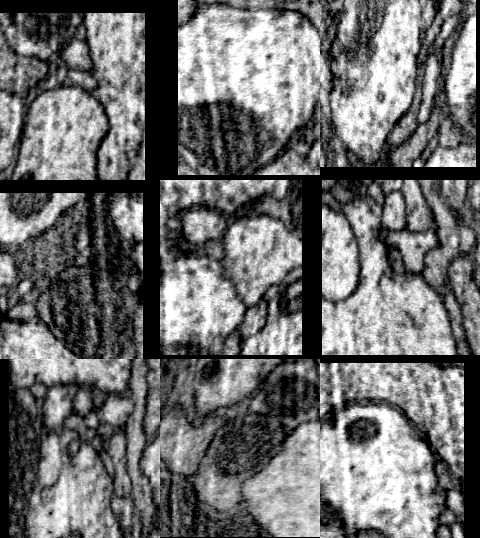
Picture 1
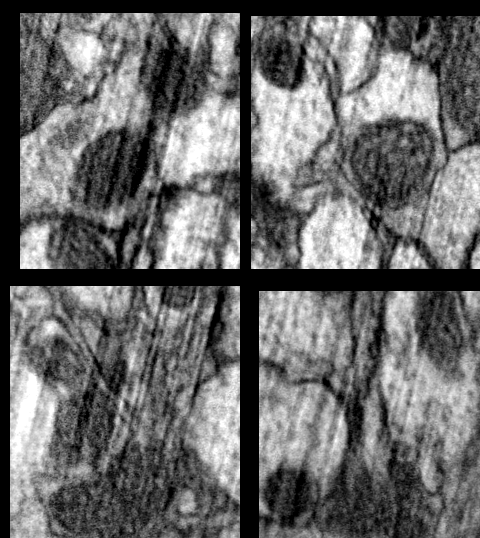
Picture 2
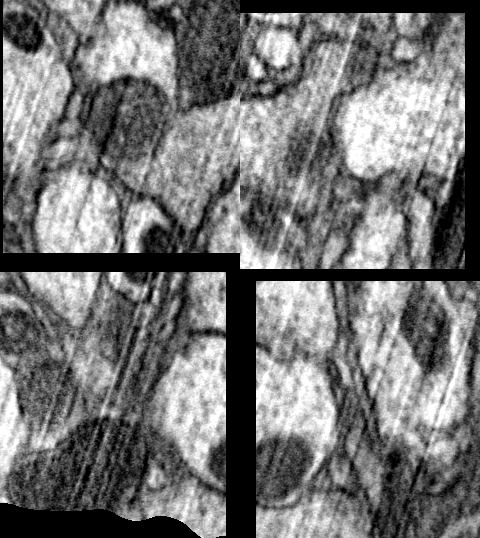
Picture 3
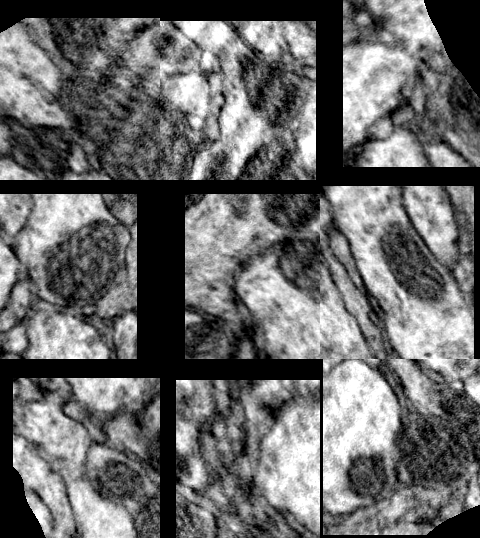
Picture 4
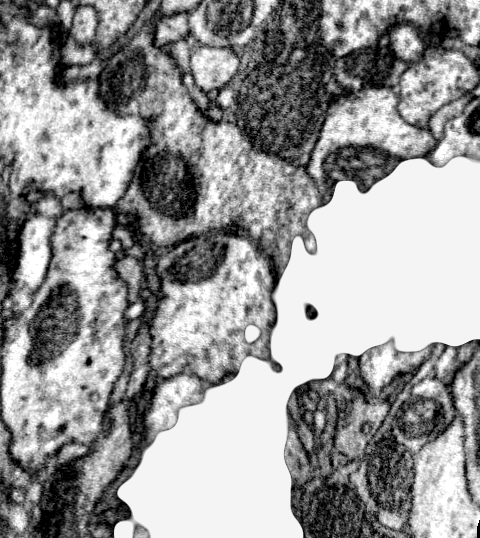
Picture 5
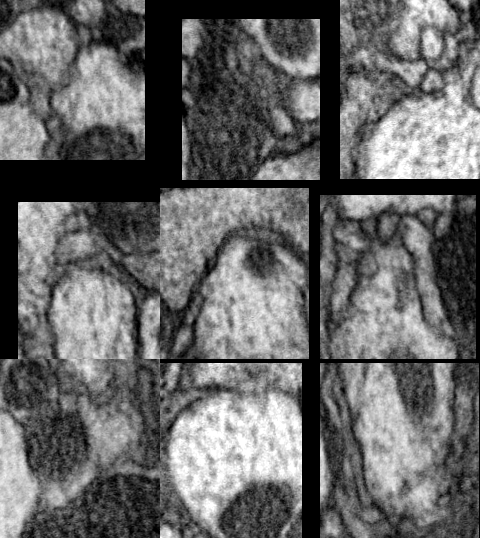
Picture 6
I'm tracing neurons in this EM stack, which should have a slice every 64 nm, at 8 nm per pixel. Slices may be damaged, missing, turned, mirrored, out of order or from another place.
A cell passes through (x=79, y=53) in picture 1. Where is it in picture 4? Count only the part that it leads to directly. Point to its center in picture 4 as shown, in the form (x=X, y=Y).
(x=14, y=340)

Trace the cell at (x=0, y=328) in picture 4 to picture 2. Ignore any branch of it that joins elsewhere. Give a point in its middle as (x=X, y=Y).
(x=307, y=175)

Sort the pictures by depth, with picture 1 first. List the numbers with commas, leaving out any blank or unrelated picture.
1, 6, 3, 5, 2, 4

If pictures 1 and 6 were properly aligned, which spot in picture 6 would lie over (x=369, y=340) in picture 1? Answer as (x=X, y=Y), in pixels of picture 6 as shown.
(x=454, y=148)

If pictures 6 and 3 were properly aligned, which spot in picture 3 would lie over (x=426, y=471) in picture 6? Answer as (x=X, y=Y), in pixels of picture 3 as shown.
(x=445, y=429)

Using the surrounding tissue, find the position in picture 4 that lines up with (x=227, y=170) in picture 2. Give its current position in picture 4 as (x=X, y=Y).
(x=396, y=104)

